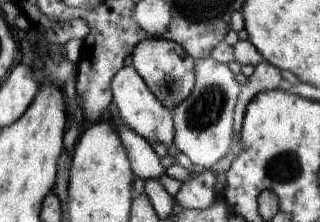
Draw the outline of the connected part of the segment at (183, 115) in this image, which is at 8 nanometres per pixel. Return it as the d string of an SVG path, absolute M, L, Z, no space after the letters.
M212 57L195 61L195 85L176 108L173 108L174 144L193 164L209 170L230 152L234 132L235 106L241 91L234 71Z

